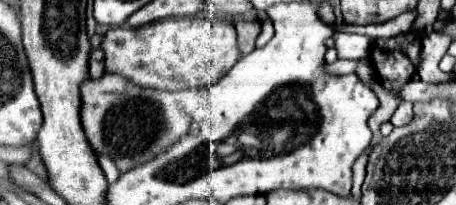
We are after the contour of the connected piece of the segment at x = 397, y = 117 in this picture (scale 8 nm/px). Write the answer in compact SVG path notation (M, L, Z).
M402 101L400 103L400 107L396 109L396 113L392 115L392 125L394 127L402 127L402 125L406 125L406 123L410 123L412 121L412 103L408 103L408 101Z

